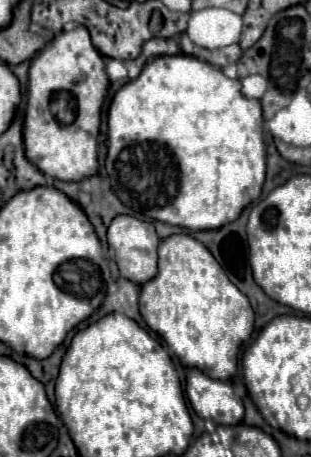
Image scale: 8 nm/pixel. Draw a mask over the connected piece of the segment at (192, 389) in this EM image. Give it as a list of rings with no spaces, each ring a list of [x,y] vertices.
[[[189,369],[185,391],[191,407],[201,419],[211,419],[217,425],[241,423],[243,403],[229,383],[211,379],[199,369]]]

